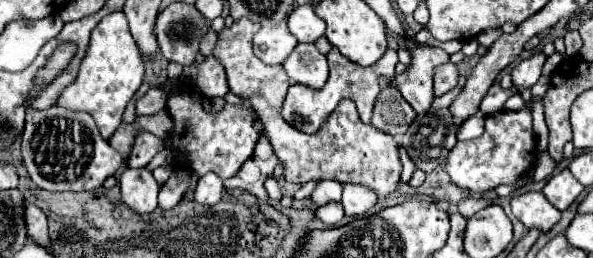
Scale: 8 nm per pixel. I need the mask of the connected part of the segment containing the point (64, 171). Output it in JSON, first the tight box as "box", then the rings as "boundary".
{"box":[21,107,123,191],"boundary":[[[25,107],[25,129],[21,135],[21,155],[29,177],[39,189],[45,191],[93,191],[103,185],[103,181],[117,173],[123,165],[123,157],[115,151],[99,133],[95,121],[87,113],[77,113],[65,107],[51,107],[51,109],[33,109]]]}

